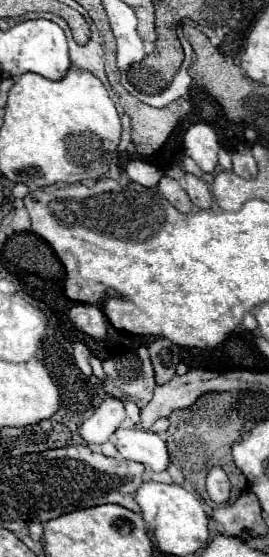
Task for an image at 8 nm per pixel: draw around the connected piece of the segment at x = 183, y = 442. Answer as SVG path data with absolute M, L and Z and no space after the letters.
M208 392L208 394L200 396L192 408L178 410L176 414L172 414L168 418L170 426L166 430L166 444L168 444L168 452L170 452L170 462L178 470L182 470L188 484L206 502L210 502L210 500L208 500L208 494L204 488L204 478L206 478L208 470L214 466L220 466L228 474L228 478L232 482L232 502L248 488L244 474L236 468L232 454L230 454L232 444L236 440L240 440L240 434L242 434L242 422L238 420L238 410L234 406L236 406L236 400L232 398L230 392Z

